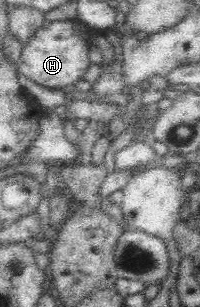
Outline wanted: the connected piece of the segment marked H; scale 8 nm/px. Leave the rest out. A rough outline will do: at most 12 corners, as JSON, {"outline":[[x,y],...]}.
{"outline":[[79,19],[45,21],[17,64],[48,89],[89,68],[92,31]]}

